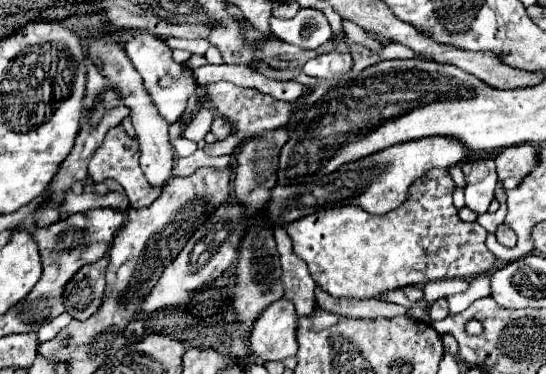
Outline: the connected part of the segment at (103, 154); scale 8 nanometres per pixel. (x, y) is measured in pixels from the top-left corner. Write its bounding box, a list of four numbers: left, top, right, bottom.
[89,127,163,208]

